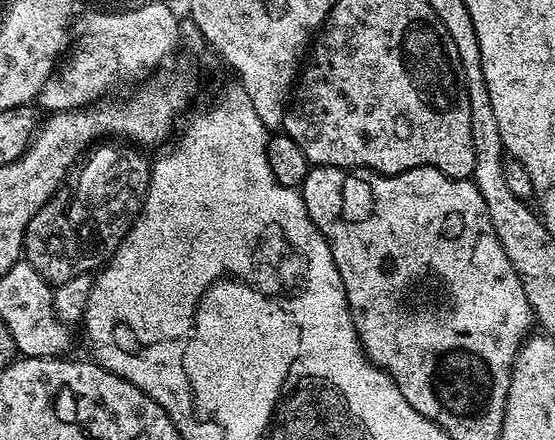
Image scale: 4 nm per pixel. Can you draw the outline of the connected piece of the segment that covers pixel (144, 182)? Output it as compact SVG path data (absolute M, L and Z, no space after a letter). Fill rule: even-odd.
M99 144L94 147L95 155L93 155L93 150L90 157L74 171L70 181L60 186L55 191L55 195L40 208L37 216L33 216L33 220L29 220L23 233L22 257L44 280L50 282L52 287L65 284L78 274L91 274L98 271L104 263L110 260L115 251L123 245L127 233L131 231L131 226L139 217L143 201L147 199L152 163L149 158L147 162L146 156L143 155L146 153L131 144L103 145L107 144Z

